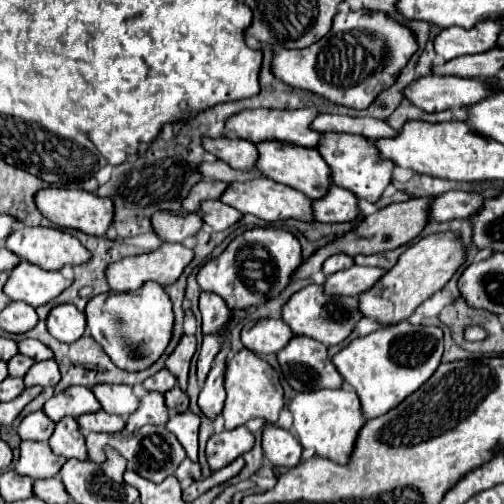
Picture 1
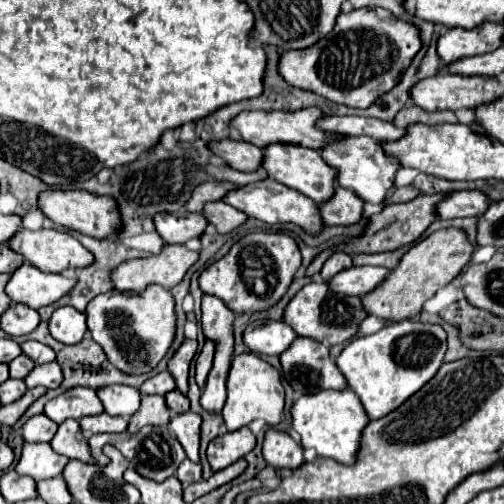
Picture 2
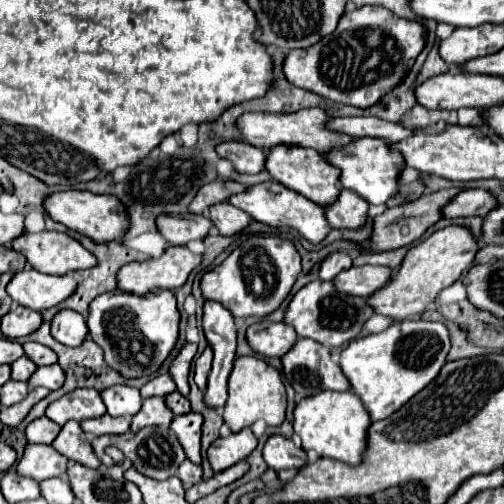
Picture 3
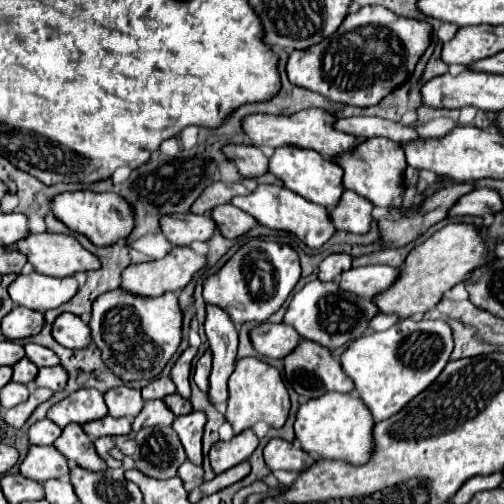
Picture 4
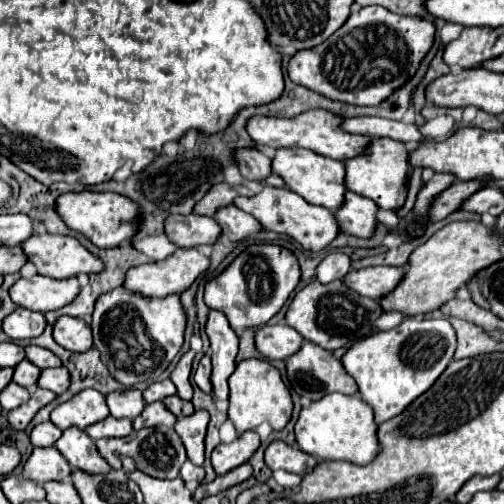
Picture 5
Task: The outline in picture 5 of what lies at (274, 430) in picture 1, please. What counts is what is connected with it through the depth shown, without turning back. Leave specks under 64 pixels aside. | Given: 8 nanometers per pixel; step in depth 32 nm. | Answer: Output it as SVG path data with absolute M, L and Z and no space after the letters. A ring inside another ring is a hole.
M274 440L264 450L264 460L270 470L286 470L294 474L306 474L314 468L316 458L306 452L300 452L296 446L290 446L282 440Z

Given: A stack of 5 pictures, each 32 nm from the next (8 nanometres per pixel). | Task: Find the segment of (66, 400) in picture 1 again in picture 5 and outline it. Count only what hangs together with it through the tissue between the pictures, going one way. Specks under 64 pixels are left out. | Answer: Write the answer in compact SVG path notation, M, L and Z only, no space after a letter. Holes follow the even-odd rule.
M84 390L74 394L70 400L58 404L52 410L50 420L60 430L66 430L68 426L78 426L84 430L88 424L104 420L108 414L110 412L104 396L100 396L100 392L96 390Z

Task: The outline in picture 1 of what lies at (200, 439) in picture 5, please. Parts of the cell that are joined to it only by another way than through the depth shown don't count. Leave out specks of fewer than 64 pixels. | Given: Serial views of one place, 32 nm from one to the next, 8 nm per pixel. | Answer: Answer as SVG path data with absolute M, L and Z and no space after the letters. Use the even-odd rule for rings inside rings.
M192 412L172 414L166 424L166 428L178 438L178 442L182 444L192 462L198 460L198 426L200 426L200 416Z

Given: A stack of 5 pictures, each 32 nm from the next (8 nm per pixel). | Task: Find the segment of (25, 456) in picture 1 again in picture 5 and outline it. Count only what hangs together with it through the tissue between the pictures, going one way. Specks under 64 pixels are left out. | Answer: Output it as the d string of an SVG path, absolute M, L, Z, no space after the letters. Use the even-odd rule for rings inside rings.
M54 446L34 448L22 468L22 476L38 484L44 484L48 480L68 480L70 474L70 464Z

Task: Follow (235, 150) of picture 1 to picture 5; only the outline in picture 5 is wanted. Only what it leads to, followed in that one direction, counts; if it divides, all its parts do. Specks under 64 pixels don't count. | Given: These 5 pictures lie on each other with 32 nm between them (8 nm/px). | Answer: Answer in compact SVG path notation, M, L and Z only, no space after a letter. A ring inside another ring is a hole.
M236 148L234 158L246 180L258 182L270 174L270 158L266 158L258 148Z

